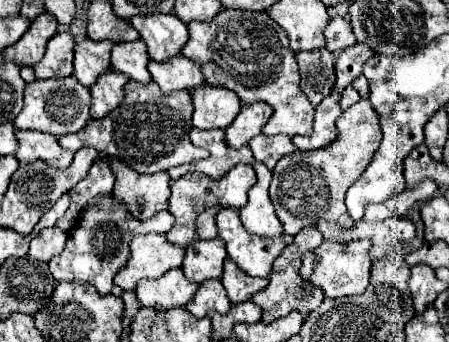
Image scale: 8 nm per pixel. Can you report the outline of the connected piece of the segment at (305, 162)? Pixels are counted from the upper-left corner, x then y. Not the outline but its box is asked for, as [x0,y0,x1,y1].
[270,99,380,235]

